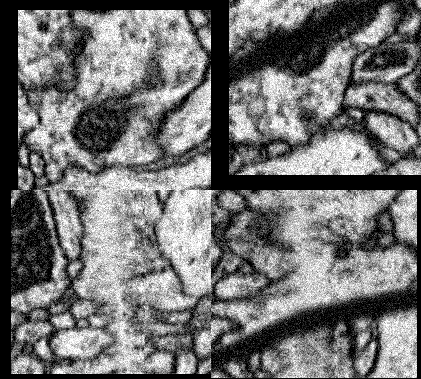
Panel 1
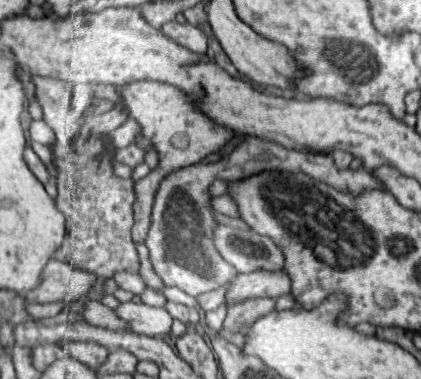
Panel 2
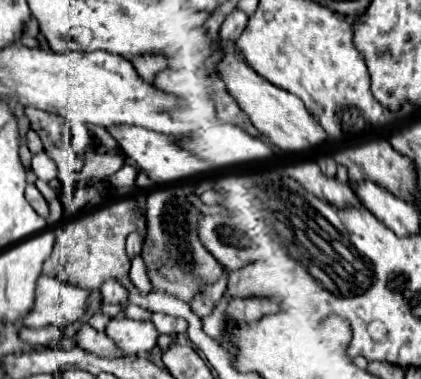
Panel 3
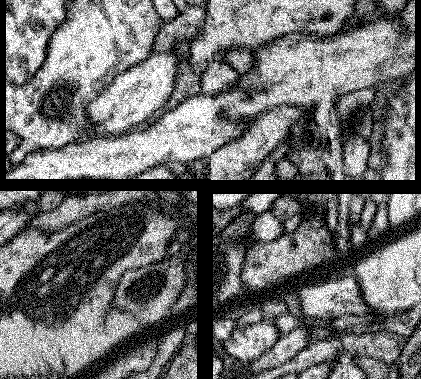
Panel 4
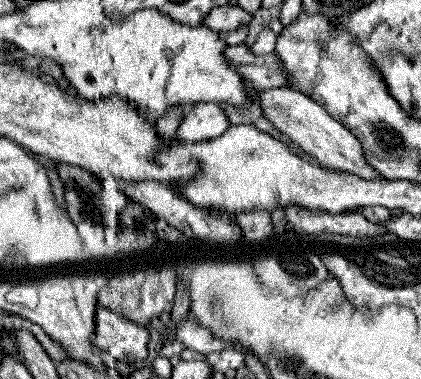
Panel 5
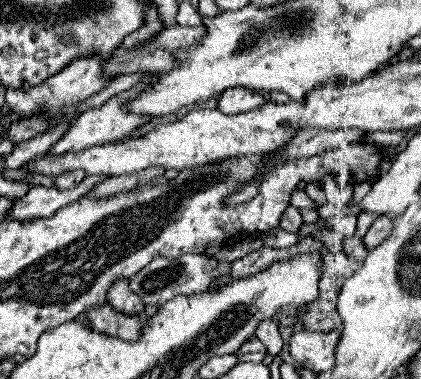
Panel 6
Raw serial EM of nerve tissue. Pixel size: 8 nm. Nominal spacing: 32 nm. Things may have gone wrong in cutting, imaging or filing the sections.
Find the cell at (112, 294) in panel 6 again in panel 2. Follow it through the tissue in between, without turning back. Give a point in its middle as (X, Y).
(271, 284)

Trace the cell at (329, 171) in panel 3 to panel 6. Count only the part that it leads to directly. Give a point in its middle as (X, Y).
(71, 180)

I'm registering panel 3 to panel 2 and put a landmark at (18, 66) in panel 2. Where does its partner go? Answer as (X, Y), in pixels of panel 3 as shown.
(16, 98)

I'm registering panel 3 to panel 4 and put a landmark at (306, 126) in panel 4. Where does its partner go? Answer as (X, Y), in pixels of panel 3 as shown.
(96, 141)

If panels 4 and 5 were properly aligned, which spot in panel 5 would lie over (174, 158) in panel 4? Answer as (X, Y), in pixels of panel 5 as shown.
(277, 203)

